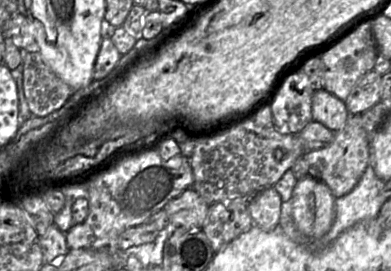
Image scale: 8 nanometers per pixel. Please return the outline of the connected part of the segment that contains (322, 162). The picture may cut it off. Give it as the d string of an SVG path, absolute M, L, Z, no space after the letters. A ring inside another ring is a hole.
M350 114L345 126L334 132L334 139L329 145L306 151L303 156L308 163L308 174L324 182L336 198L348 194L357 185L371 163L370 140L362 126L361 115Z

